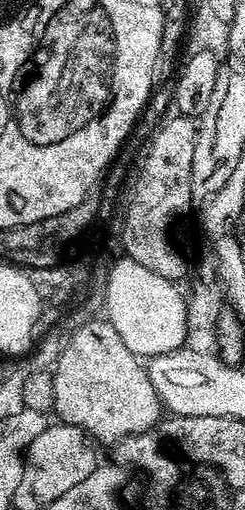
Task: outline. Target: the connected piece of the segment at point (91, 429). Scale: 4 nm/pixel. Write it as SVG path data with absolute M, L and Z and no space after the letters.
M107 320L100 321L85 322L69 339L64 339L63 349L51 370L54 388L52 409L64 425L78 426L94 443L116 444L127 436L141 434L157 425L162 421L163 407L149 380L148 369L123 344L123 340L119 340L113 325Z

